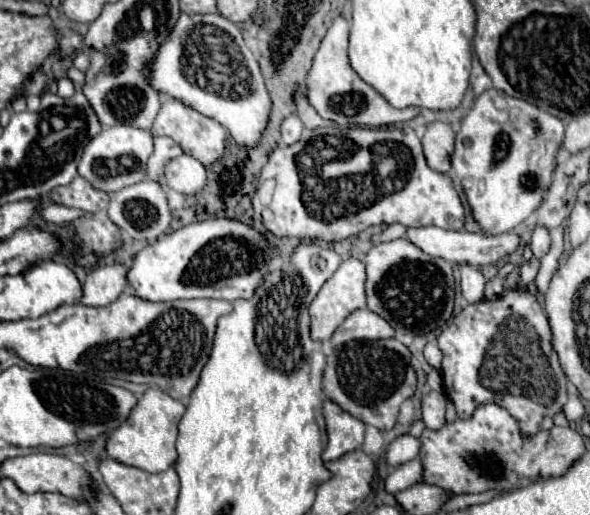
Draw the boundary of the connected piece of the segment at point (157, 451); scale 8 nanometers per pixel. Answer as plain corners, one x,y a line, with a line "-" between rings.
148,388
142,396
142,400
132,410
130,418
118,426
106,444
106,452
110,458
142,468
146,472
164,472
168,466
176,462
176,438
178,438
178,422
184,416
186,406
180,400
174,400
162,390

